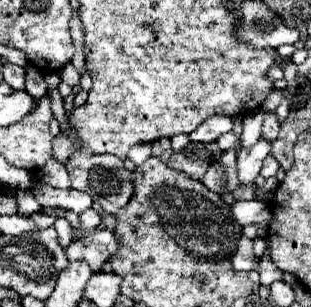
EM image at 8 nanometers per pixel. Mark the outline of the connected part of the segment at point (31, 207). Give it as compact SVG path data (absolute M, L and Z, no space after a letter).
M24 191L24 195L16 195L16 201L18 201L18 213L16 213L16 215L22 215L22 217L28 217L28 215L32 215L34 211L42 209L42 207L38 205L38 201L34 199L32 191Z

